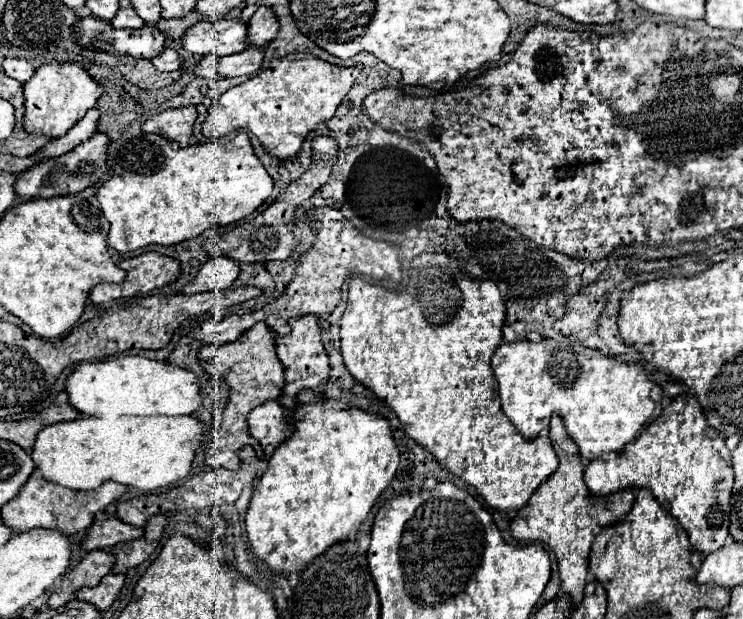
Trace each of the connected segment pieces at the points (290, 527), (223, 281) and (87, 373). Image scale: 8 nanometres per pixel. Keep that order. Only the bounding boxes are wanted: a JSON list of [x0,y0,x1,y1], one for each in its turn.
[[246,392,398,576],[184,256,240,294],[66,354,202,416]]

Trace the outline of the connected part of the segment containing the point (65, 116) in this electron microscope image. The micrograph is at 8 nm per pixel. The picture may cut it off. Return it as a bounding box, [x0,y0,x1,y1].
[24,62,104,138]

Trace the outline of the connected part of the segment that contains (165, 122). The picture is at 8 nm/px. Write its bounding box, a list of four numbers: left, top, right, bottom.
[142,106,198,146]

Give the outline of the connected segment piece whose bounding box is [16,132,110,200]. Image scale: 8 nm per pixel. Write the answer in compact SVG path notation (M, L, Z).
M96 132L92 140L80 144L78 148L58 156L50 158L46 162L40 162L38 166L32 166L30 172L24 172L18 182L16 182L16 192L20 198L54 198L54 196L68 196L68 194L78 194L94 184L100 184L102 178L106 178L106 156L108 156L108 146L110 140L104 136L104 132Z

